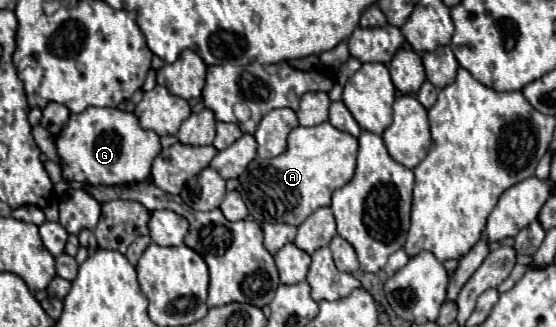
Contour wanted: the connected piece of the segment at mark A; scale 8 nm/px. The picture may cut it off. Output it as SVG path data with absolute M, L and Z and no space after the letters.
M329 122L311 126L311 128L297 126L291 130L291 134L287 138L287 150L281 156L271 158L271 160L255 158L247 166L247 170L239 176L237 192L243 196L247 210L249 210L249 216L255 222L259 222L259 224L283 222L283 224L299 226L317 208L331 204L333 190L341 188L343 184L347 184L351 180L351 176L355 172L355 160L357 160L357 138L353 138L351 134L345 134L337 128L333 128Z

